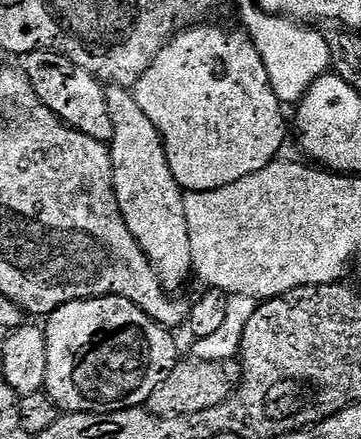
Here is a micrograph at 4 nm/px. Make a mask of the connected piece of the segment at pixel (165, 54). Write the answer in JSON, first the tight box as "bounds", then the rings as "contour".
{"bounds":[132,24,288,192],"contour":[[[210,24],[179,30],[132,87],[140,112],[161,132],[172,176],[176,176],[186,192],[224,188],[236,184],[236,180],[244,180],[244,176],[252,176],[252,172],[260,172],[281,155],[278,153],[286,142],[286,130],[288,134],[288,118],[282,115],[283,103],[272,92],[268,68],[264,68],[264,60],[260,60],[260,52],[256,52],[249,34],[242,28],[225,30],[222,26],[206,25]]]}

